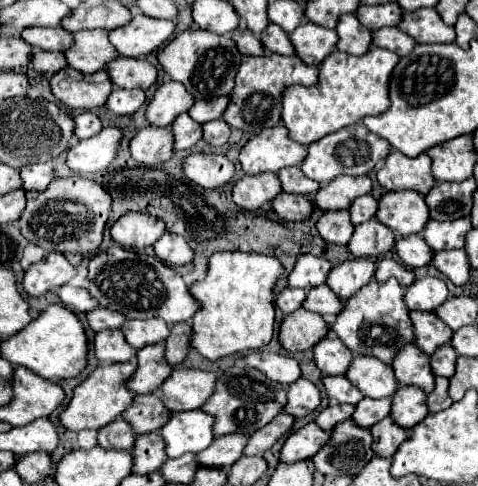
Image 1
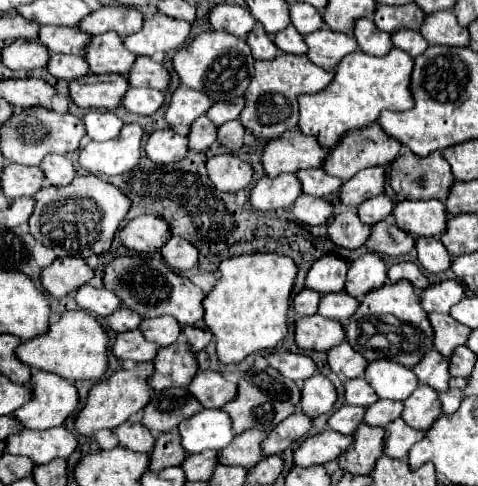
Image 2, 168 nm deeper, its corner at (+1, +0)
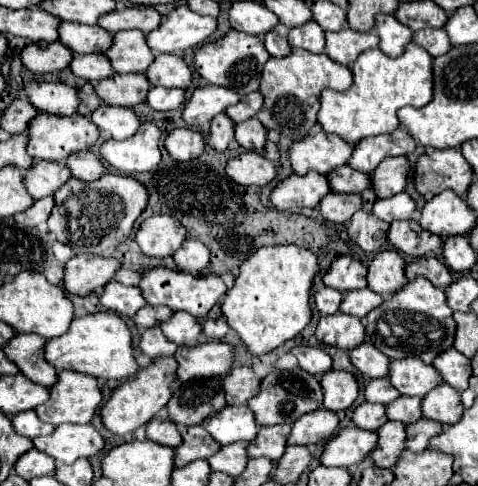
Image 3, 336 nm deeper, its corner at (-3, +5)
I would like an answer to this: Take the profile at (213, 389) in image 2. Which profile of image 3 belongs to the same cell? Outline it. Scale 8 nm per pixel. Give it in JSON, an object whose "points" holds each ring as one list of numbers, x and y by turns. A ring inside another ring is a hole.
{"points":[[234,366,222,378,222,390,228,404,244,404,260,390,260,378,248,366]]}

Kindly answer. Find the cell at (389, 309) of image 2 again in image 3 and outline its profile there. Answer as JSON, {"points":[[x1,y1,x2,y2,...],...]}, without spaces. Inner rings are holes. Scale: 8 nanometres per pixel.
{"points":[[414,278,404,288,384,300,378,308,366,314,366,338,390,360,420,358,432,364,436,354,452,346,456,322,452,322,452,310,446,306,446,296,440,288,432,286,426,278]]}

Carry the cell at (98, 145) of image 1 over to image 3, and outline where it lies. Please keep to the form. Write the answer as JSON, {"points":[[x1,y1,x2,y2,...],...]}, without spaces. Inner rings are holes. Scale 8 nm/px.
{"points":[[142,122,134,136,126,140,106,140,100,146,100,156,120,172,146,172,160,162,158,140,160,128,152,122]]}

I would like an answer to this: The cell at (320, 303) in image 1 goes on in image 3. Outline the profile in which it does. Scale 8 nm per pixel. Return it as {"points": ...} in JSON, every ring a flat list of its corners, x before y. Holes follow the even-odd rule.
{"points":[[362,288,362,290,352,290,352,292,346,292,342,302,340,302,340,312,344,314,352,314,356,318,364,318,364,314,368,314,368,310,380,306,382,298,380,294,368,290,368,288]]}

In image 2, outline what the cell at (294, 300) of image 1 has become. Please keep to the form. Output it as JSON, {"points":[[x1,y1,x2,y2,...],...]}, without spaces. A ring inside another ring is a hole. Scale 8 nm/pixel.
{"points":[[302,289,296,297,294,297,294,309,298,315,316,315,318,311,318,303,320,303,320,293,312,291,312,289]]}

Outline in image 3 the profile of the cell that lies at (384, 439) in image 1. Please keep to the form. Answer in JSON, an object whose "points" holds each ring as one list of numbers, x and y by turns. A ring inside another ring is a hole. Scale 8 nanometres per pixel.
{"points":[[422,418,420,422,414,422,414,424,406,426,406,432,408,432,408,438,412,438,412,436,430,438,430,436,438,434,442,428,444,428,444,424,440,424,440,422,432,422,432,420]]}

